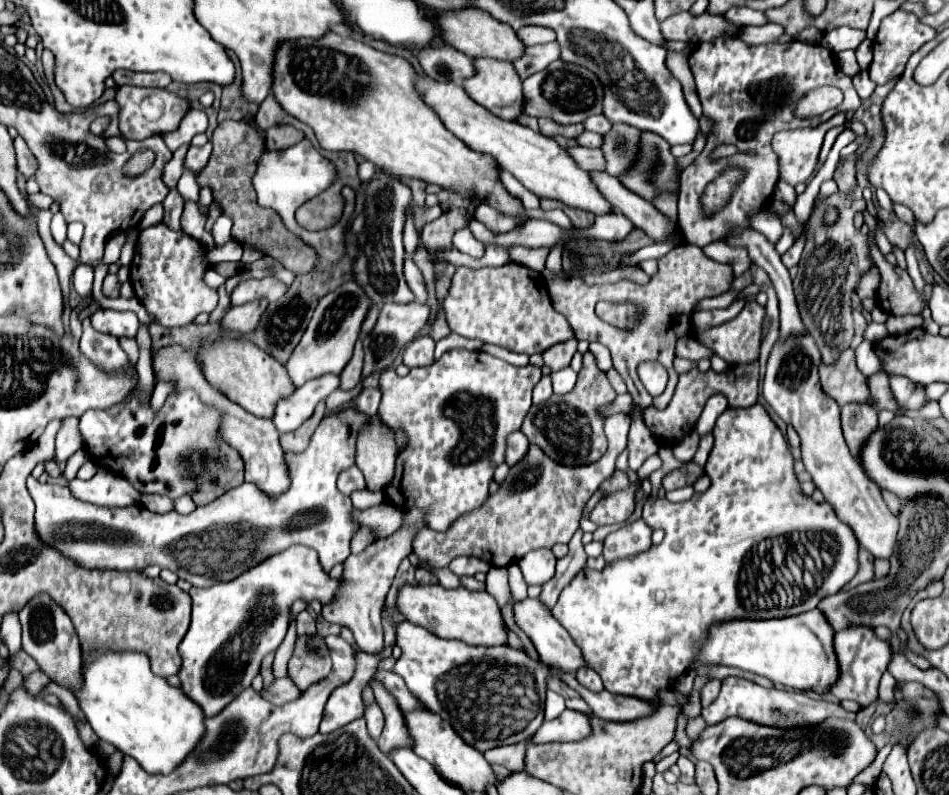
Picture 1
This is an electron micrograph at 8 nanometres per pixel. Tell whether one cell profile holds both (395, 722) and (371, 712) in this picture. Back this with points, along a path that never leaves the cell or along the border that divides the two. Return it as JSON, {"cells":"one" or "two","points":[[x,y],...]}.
{"cells":"two","points":[[376,703],[379,705],[379,708],[381,708],[384,714],[383,733],[377,741]]}

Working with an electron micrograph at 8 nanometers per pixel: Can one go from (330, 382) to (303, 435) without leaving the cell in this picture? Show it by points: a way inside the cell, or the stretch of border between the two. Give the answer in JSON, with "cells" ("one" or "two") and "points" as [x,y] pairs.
{"cells":"two","points":[[287,433],[297,431],[297,428],[300,428],[313,415],[315,408],[322,401],[325,401]]}

